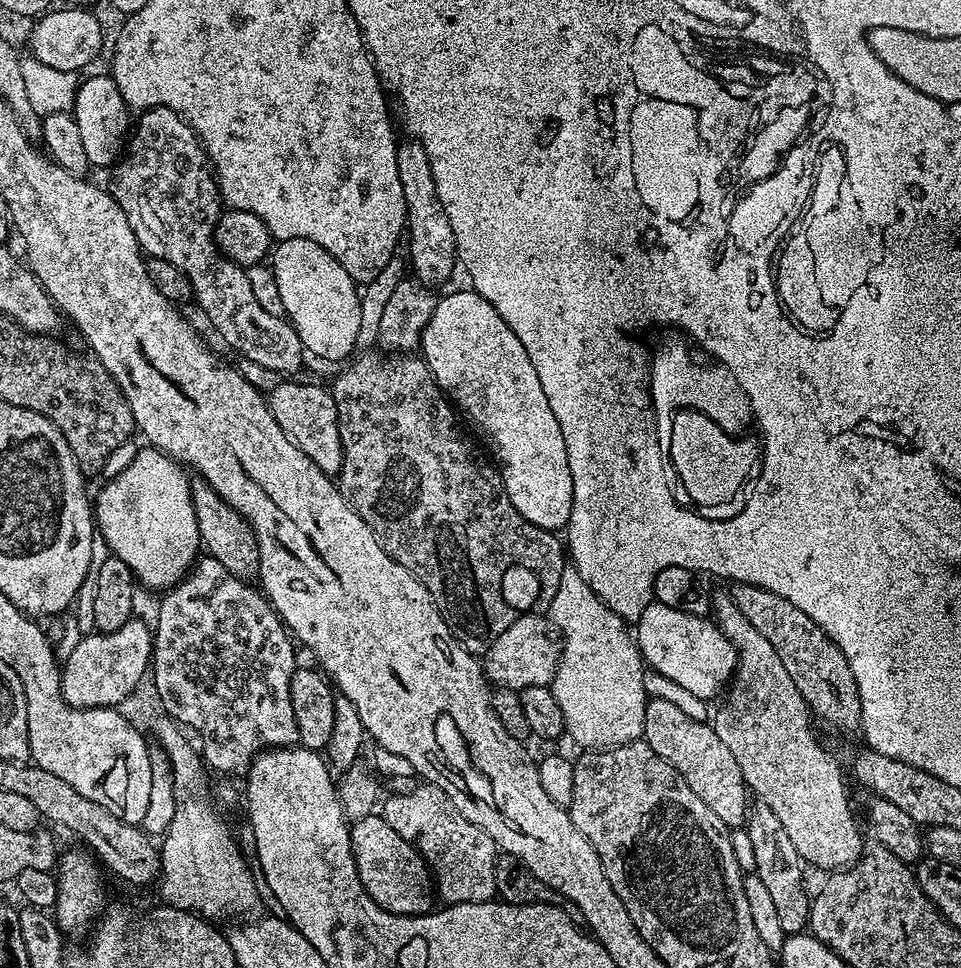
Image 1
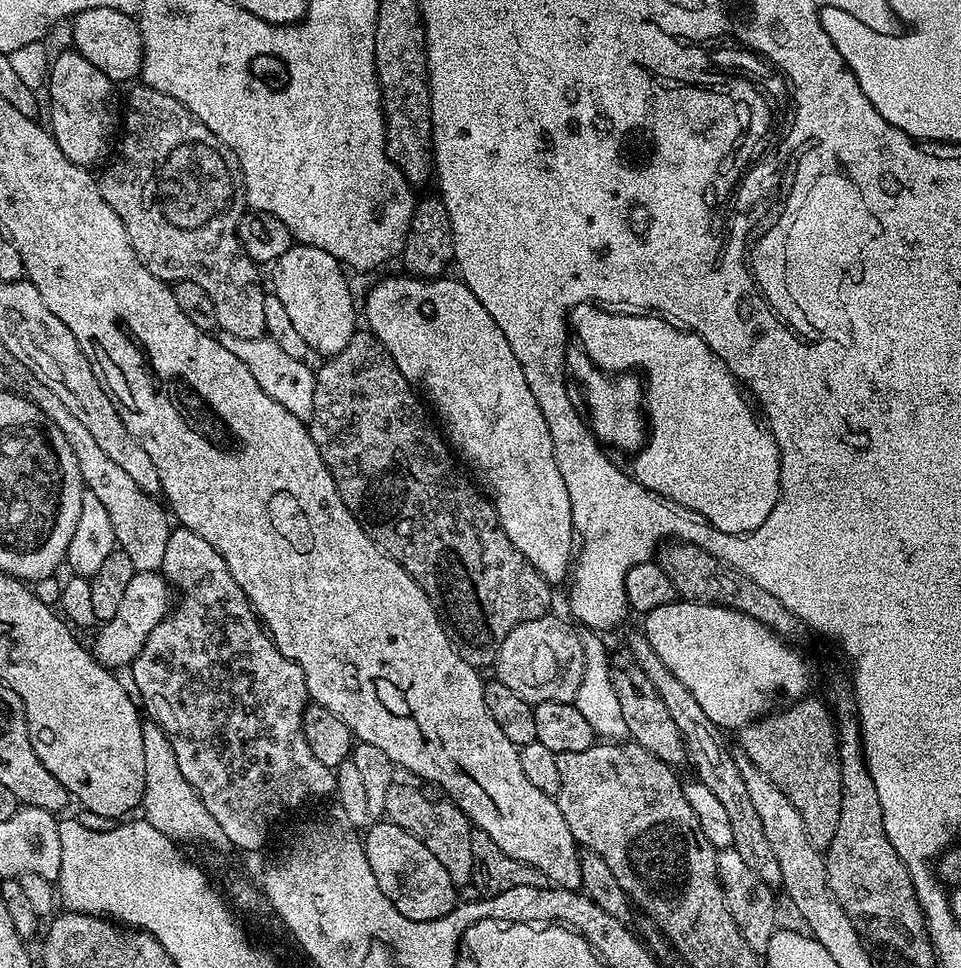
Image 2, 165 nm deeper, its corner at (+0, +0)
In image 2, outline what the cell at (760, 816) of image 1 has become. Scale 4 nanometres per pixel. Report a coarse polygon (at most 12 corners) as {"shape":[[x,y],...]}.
{"shape":[[643,631],[632,661],[678,726],[695,779],[722,802],[733,850],[772,889],[782,869],[725,733],[654,654]]}

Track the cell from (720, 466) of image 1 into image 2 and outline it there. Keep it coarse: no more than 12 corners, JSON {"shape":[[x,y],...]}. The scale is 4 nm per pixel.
{"shape":[[644,319],[645,484],[756,528],[776,451],[700,340]]}

